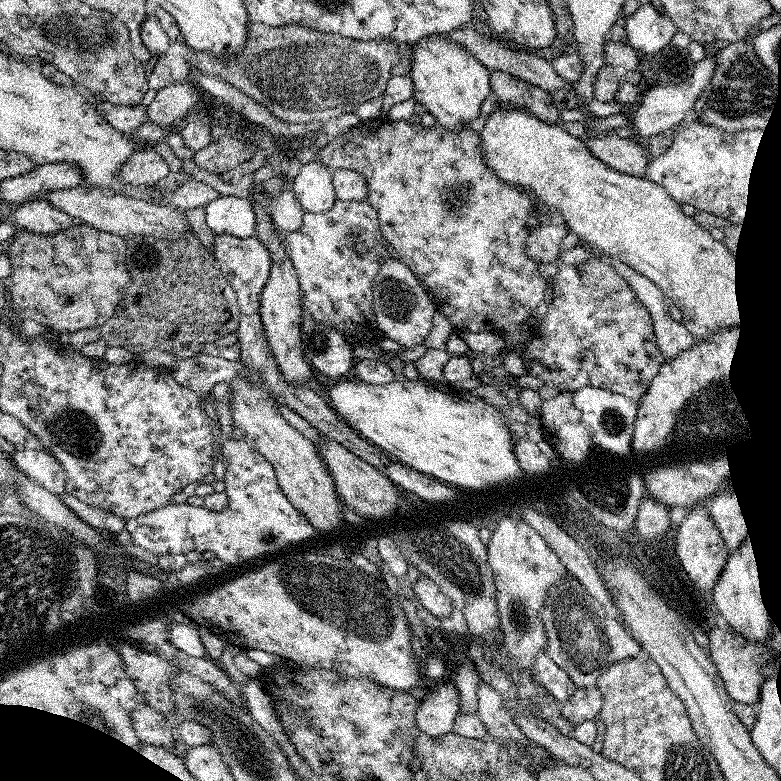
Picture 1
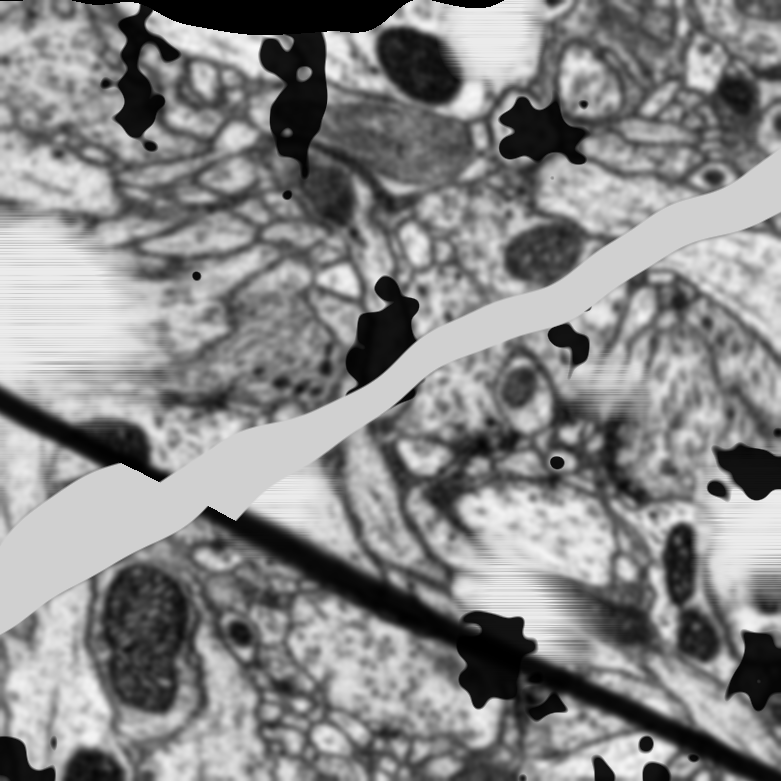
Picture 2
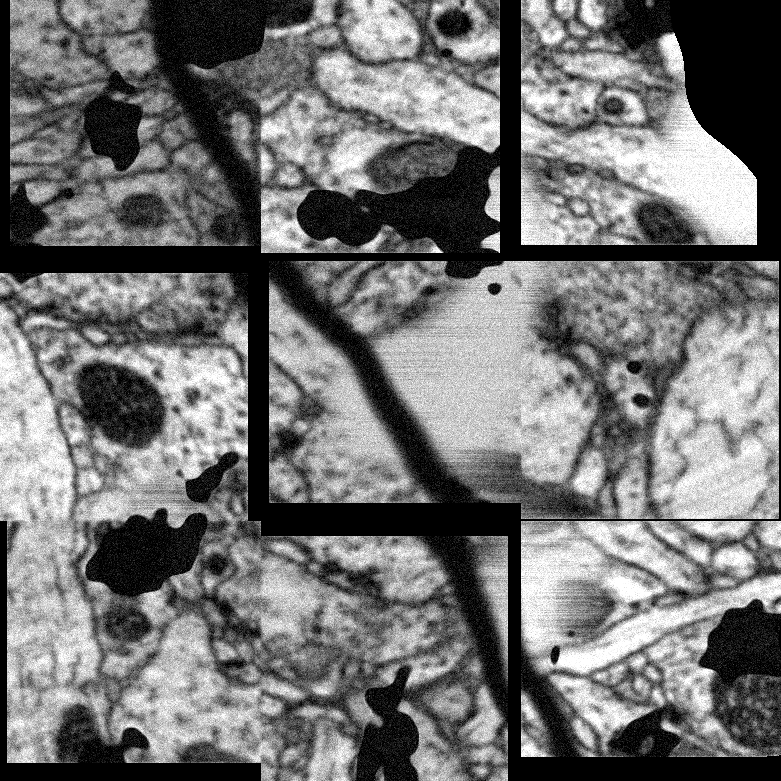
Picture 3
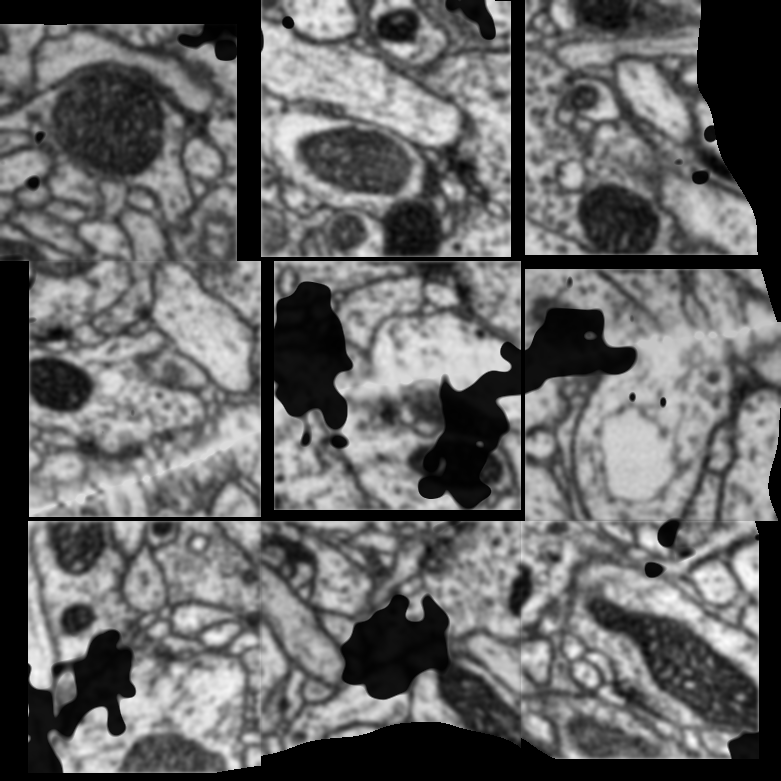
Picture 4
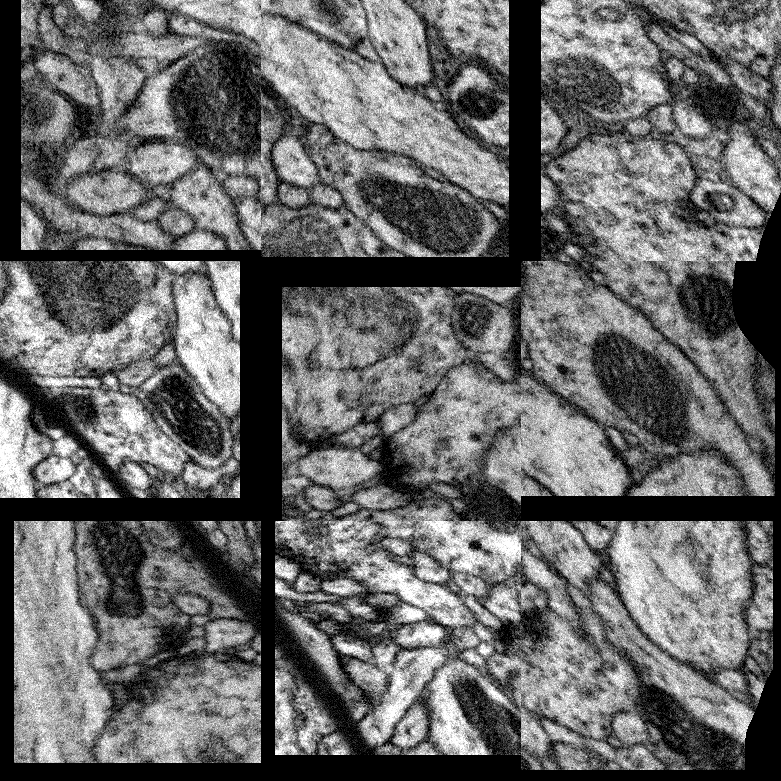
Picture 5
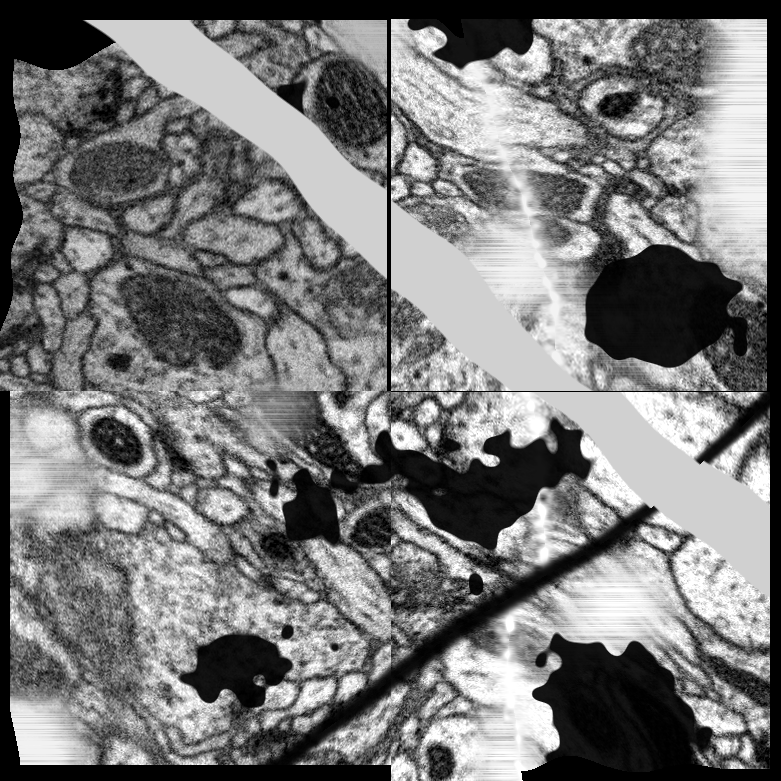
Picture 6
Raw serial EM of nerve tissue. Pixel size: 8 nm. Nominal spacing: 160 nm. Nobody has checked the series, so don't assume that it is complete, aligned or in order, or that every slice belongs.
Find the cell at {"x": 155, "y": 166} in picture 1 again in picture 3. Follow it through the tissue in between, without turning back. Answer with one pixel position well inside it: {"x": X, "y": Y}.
{"x": 153, "y": 157}

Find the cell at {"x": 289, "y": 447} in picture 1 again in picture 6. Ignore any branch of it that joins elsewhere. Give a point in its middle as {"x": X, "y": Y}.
{"x": 307, "y": 379}

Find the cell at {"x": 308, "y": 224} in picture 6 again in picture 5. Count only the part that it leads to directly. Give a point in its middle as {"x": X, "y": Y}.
{"x": 256, "y": 222}

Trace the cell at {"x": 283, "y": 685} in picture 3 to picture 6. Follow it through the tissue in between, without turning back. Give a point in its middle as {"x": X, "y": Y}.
{"x": 276, "y": 694}

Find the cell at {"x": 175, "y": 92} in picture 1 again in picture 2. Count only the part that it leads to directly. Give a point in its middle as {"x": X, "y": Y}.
{"x": 234, "y": 174}

